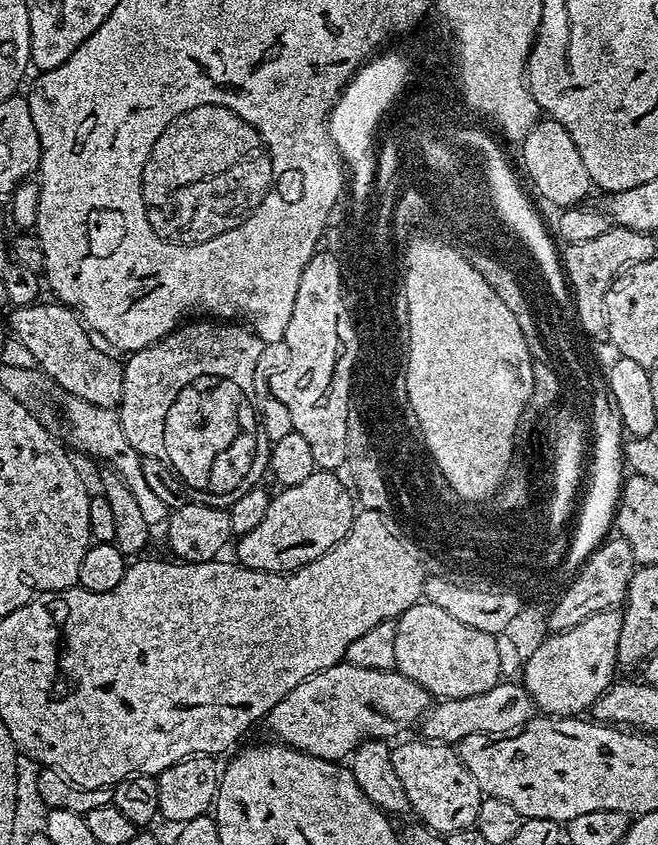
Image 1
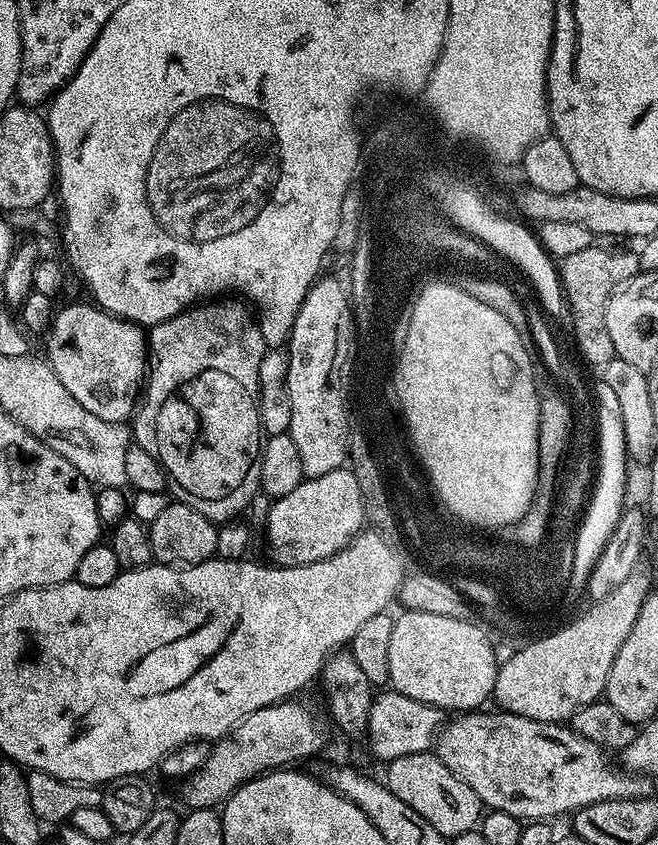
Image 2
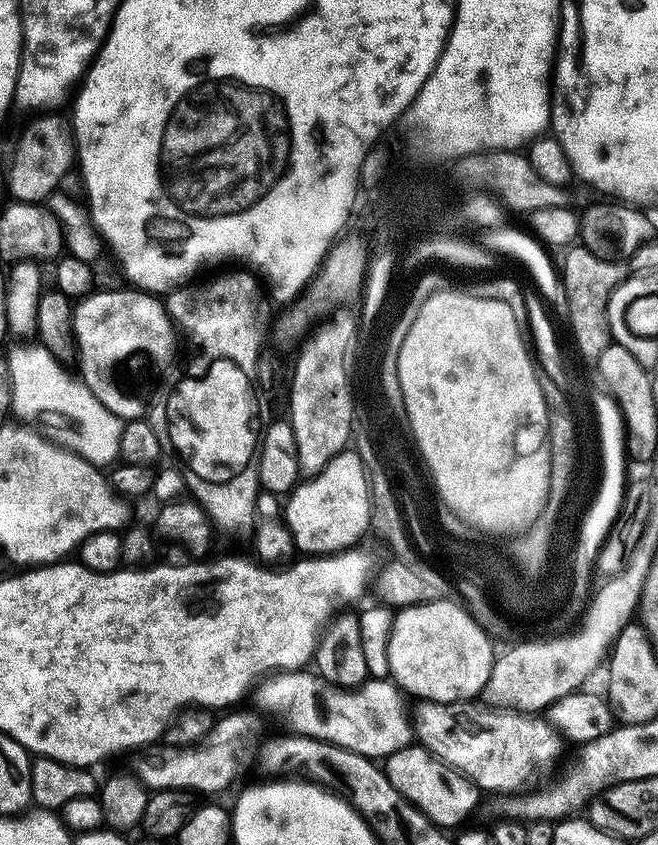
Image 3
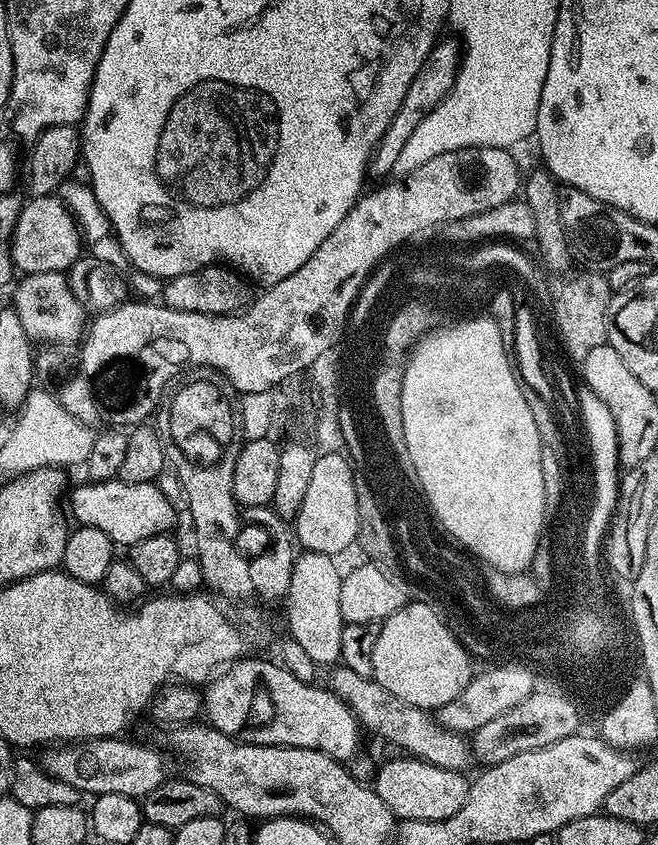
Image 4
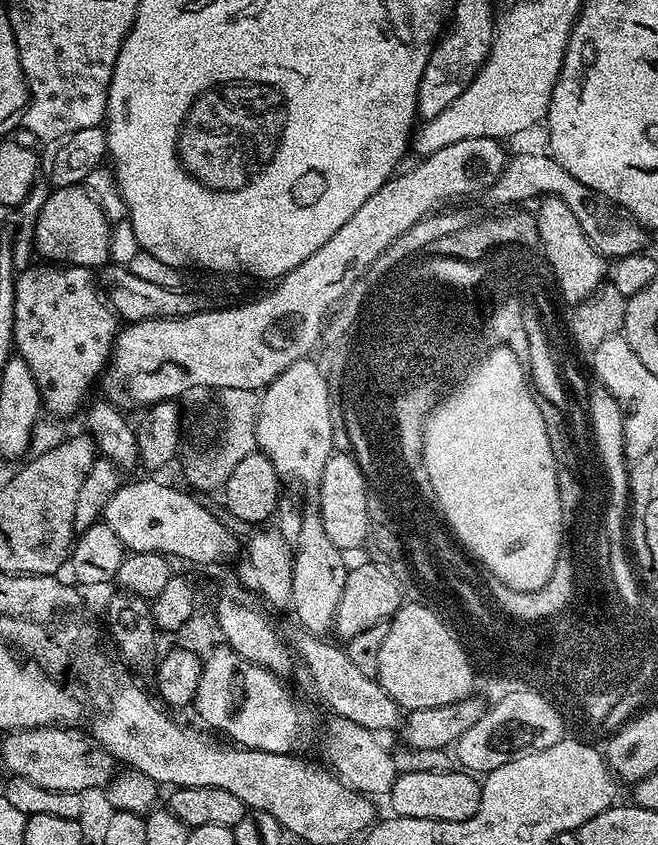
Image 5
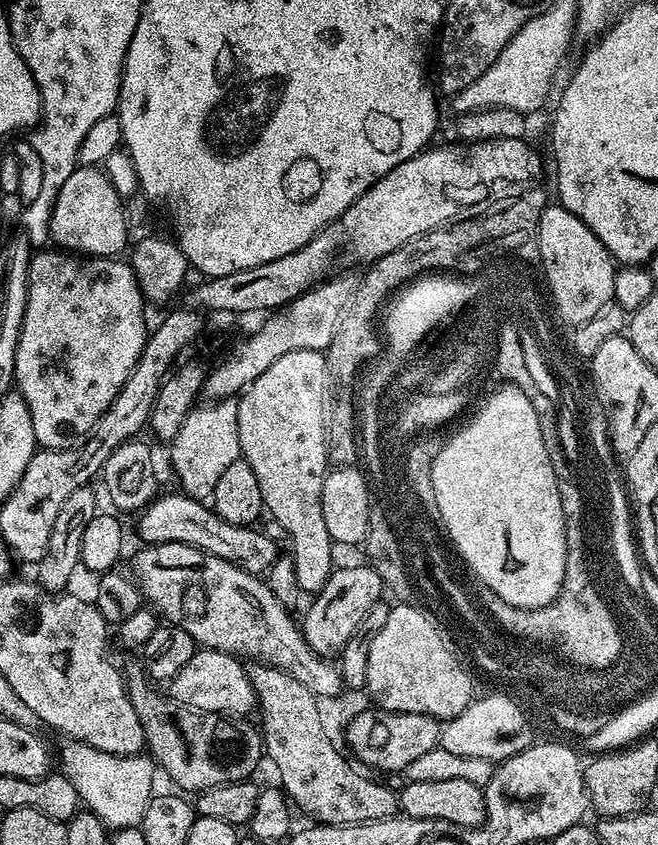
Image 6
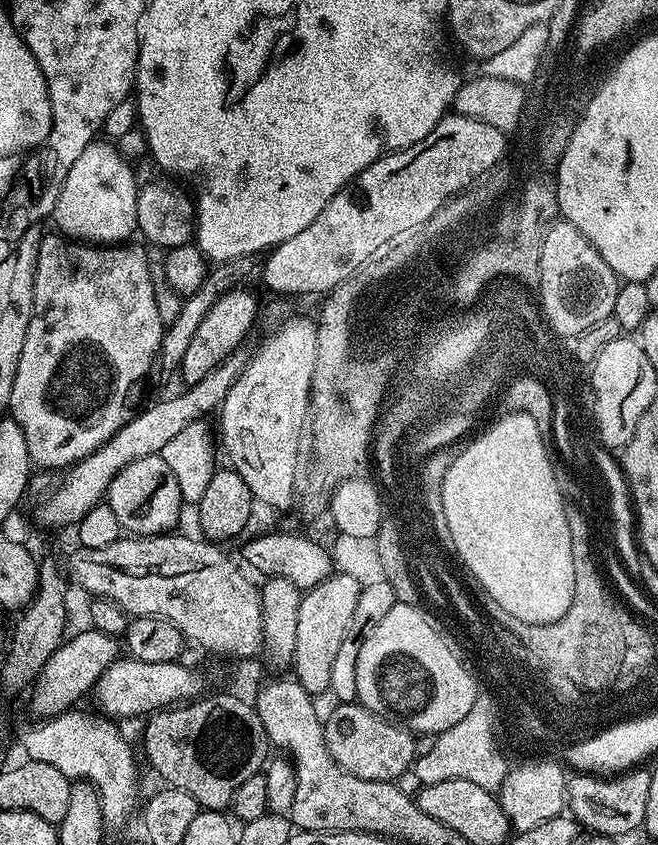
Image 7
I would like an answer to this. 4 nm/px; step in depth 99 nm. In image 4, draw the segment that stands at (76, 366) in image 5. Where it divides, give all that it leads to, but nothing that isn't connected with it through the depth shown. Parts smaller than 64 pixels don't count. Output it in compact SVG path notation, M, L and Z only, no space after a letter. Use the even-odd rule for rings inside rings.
M39 272L25 275L21 280L15 285L16 293L13 294L10 304L16 309L26 334L37 345L42 344L41 346L75 345L85 335L86 313L84 305L78 303L68 289L67 275L62 272Z

